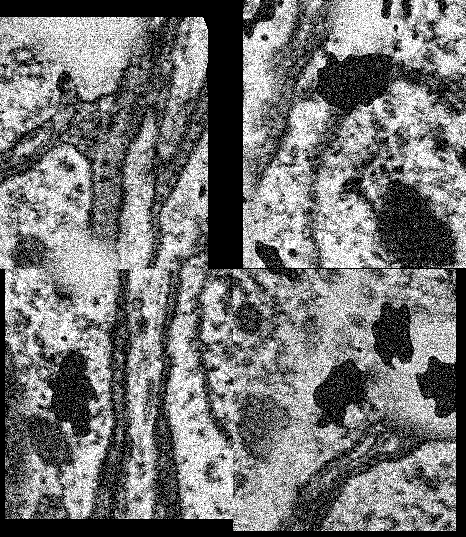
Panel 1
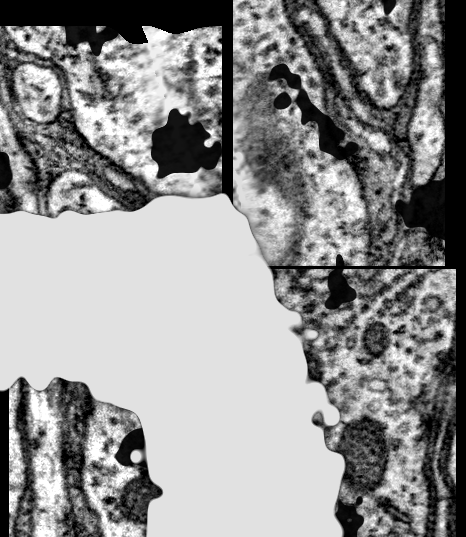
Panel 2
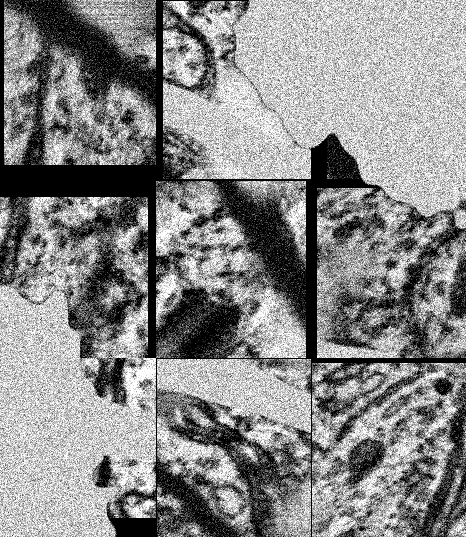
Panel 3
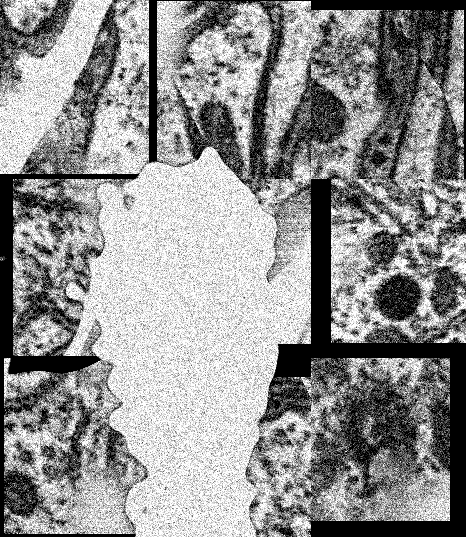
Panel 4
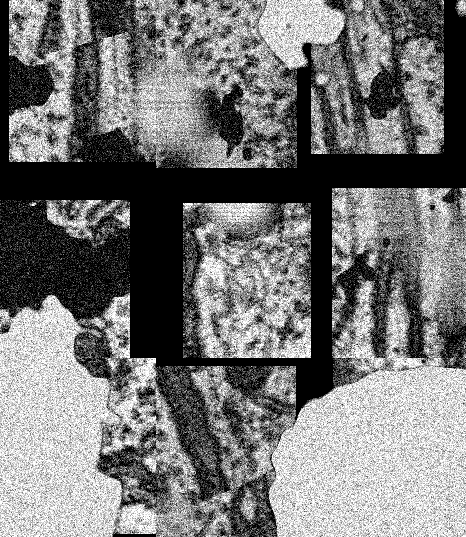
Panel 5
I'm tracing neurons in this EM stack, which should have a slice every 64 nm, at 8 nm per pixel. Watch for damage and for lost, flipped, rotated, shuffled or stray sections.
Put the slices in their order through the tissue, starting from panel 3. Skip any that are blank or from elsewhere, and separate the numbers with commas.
3, 1, 2, 4, 5

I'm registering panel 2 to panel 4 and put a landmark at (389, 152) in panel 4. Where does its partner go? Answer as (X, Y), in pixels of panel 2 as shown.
(83, 532)

